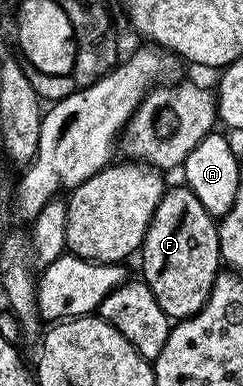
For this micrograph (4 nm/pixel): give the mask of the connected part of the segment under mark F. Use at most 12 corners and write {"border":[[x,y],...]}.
{"border":[[187,186],[158,202],[138,253],[176,322],[222,268],[217,221]]}

